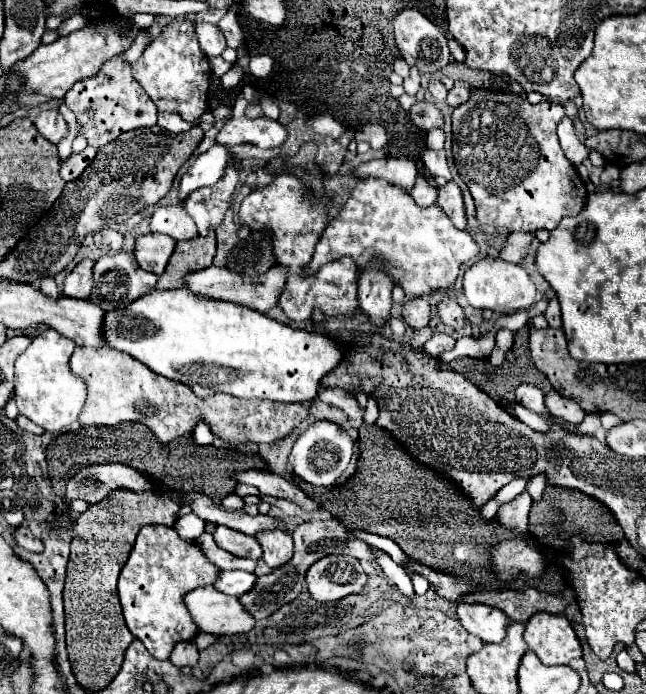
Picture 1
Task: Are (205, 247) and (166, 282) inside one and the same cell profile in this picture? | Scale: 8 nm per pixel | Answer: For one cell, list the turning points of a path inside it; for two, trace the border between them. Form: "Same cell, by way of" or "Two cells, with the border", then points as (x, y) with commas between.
Same cell, by way of (182, 263)

